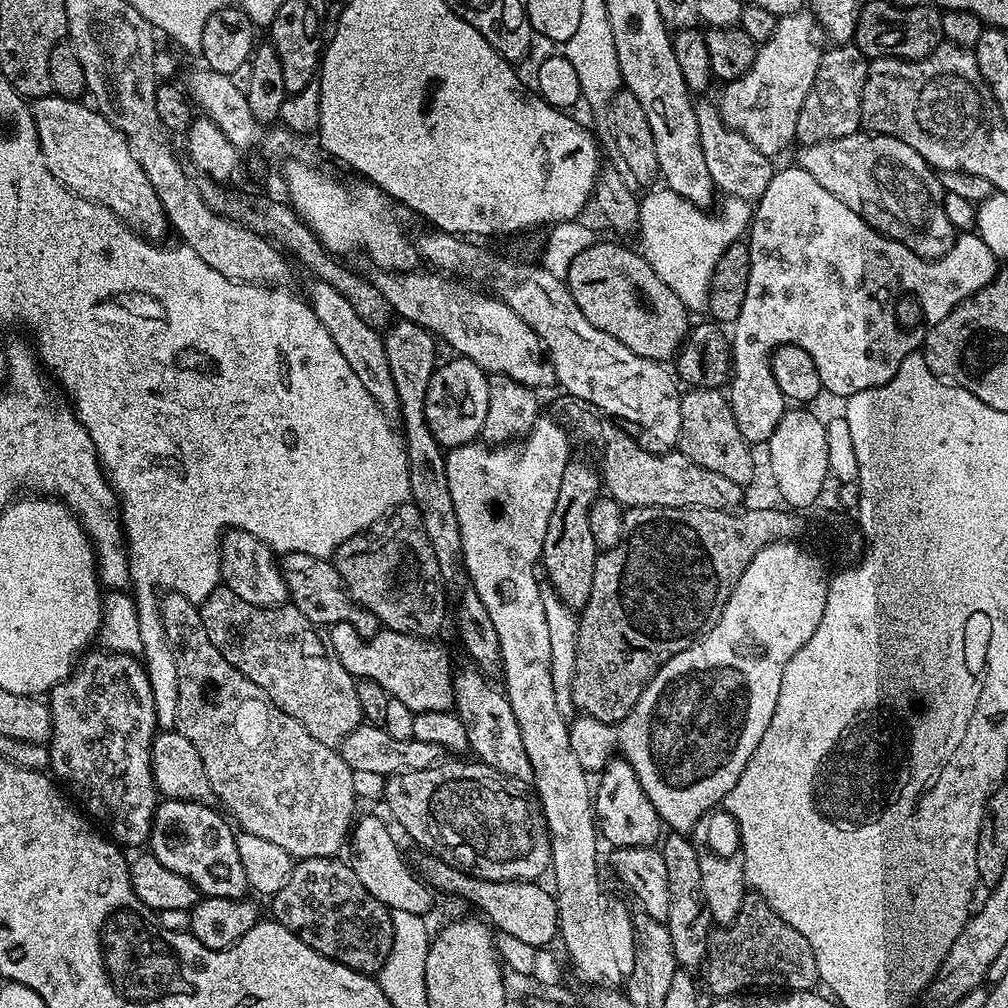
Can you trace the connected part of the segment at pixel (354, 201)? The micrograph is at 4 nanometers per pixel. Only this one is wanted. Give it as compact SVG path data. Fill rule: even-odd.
M292 158L285 163L288 164L284 168L284 180L288 183L287 199L296 215L319 238L324 249L332 254L340 254L336 252L357 248L377 264L377 269L385 272L406 272L417 267L415 243L404 237L404 224L400 221L401 209L391 196L367 182L343 184L302 161L300 158Z

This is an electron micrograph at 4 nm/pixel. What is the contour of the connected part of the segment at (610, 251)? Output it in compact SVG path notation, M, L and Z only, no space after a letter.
M593 242L570 262L566 283L574 302L578 302L578 310L594 326L613 335L642 358L668 362L689 334L690 313L682 298L654 274L644 255L632 248Z

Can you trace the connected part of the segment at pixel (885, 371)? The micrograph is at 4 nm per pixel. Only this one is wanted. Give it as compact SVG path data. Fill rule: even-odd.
M799 166L773 171L766 194L755 201L746 243L750 250L750 282L742 314L738 314L730 328L732 374L726 395L738 430L742 430L752 446L767 443L786 410L784 395L772 374L775 348L783 344L802 346L814 358L826 391L849 397L862 390L880 388L898 374L898 366L902 366L904 359L923 345L931 328L938 326L954 306L990 283L998 271L998 257L972 230L961 231L946 254L936 260L923 260L902 242L871 228L850 206L838 202L830 190L825 190Z

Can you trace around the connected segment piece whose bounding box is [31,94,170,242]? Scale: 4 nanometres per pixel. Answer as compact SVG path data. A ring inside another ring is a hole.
M55 94L39 97L31 105L31 110L32 120L36 124L36 133L40 139L42 158L50 174L54 174L58 182L66 185L75 196L94 200L106 206L133 232L143 234L153 242L163 241L163 236L169 235L168 218L162 208L162 202L158 200L158 194L154 194L154 186L150 186L150 178L146 178L146 170L138 166L138 158L134 158L128 140L104 115L97 112L95 107L88 105L87 108L80 100L67 100Z

